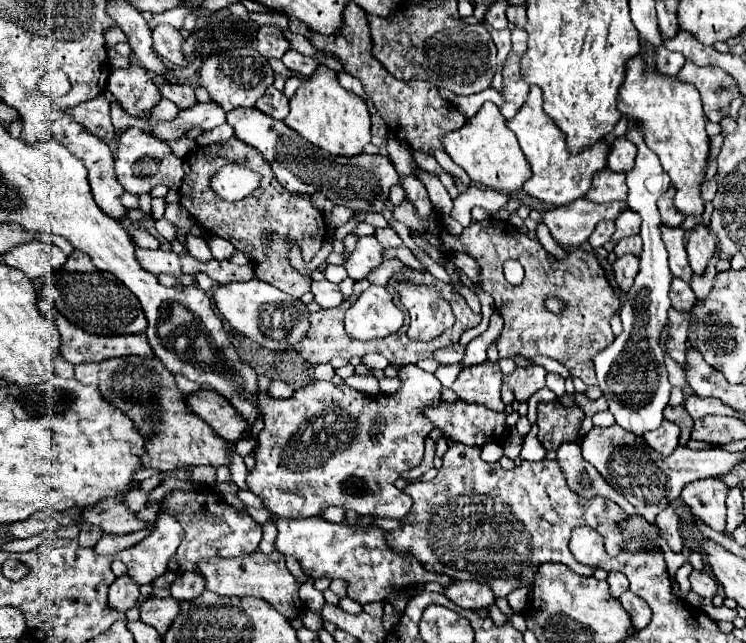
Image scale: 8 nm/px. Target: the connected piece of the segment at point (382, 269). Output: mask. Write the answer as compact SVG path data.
M387 258L381 266L377 266L377 270L375 270L373 274L369 274L367 280L369 280L371 284L387 284L393 274L403 272L403 270L407 270L407 268L409 268L409 266L403 264L399 258Z

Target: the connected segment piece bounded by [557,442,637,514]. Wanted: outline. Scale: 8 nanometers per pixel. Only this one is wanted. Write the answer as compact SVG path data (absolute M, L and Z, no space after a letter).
M565 442L557 448L557 464L565 476L569 490L573 490L581 498L609 498L619 504L627 514L635 514L637 510L611 486L605 478L581 456L581 448L575 442Z

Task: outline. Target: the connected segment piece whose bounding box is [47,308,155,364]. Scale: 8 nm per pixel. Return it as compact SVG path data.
M51 308L51 312L47 314L47 318L57 326L59 330L59 352L61 358L67 360L69 364L81 364L81 362L103 362L109 358L117 358L117 356L141 356L141 358L153 358L153 350L145 338L145 334L131 334L131 336L97 336L97 334L89 334L77 326L73 326L71 322L65 322L65 318L61 318L61 314L57 314L55 308Z

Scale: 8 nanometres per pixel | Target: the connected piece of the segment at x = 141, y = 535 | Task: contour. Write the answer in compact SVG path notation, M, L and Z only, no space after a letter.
M145 528L145 530L139 530L139 532L129 532L129 534L123 534L123 536L103 536L97 544L95 544L95 554L101 554L101 556L113 556L121 550L129 550L133 548L137 542L145 540L149 534L153 532L153 528Z

